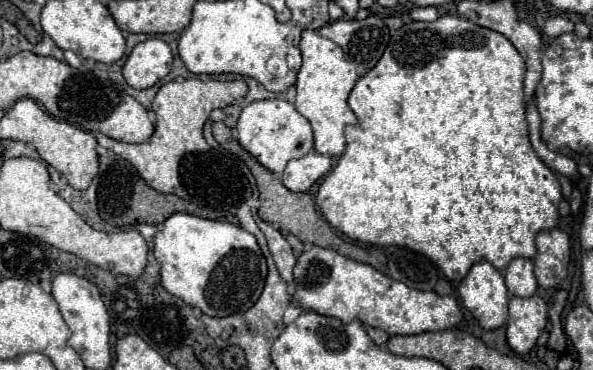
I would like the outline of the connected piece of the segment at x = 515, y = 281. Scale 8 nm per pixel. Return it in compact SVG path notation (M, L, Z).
M515 258L505 270L505 284L513 296L533 296L537 290L533 262L527 258Z

